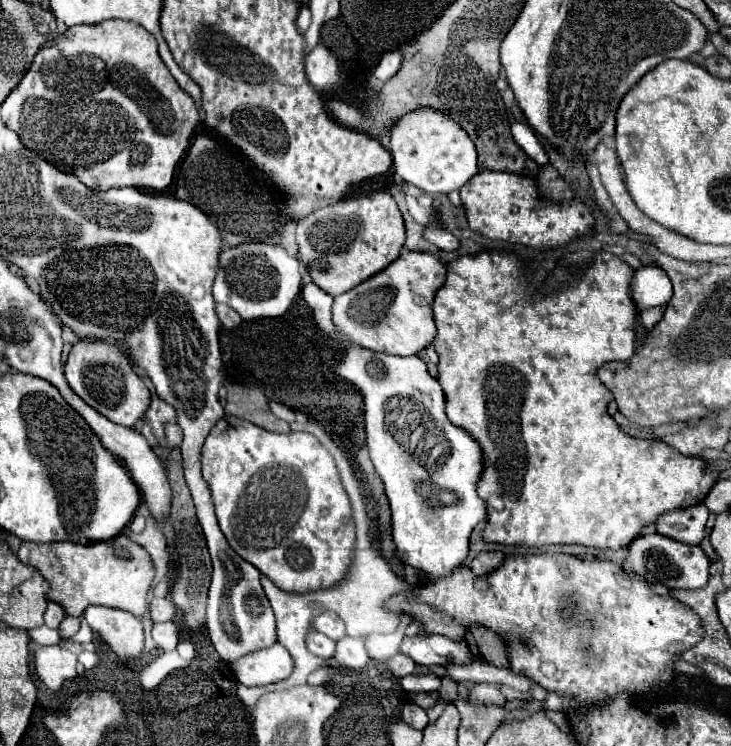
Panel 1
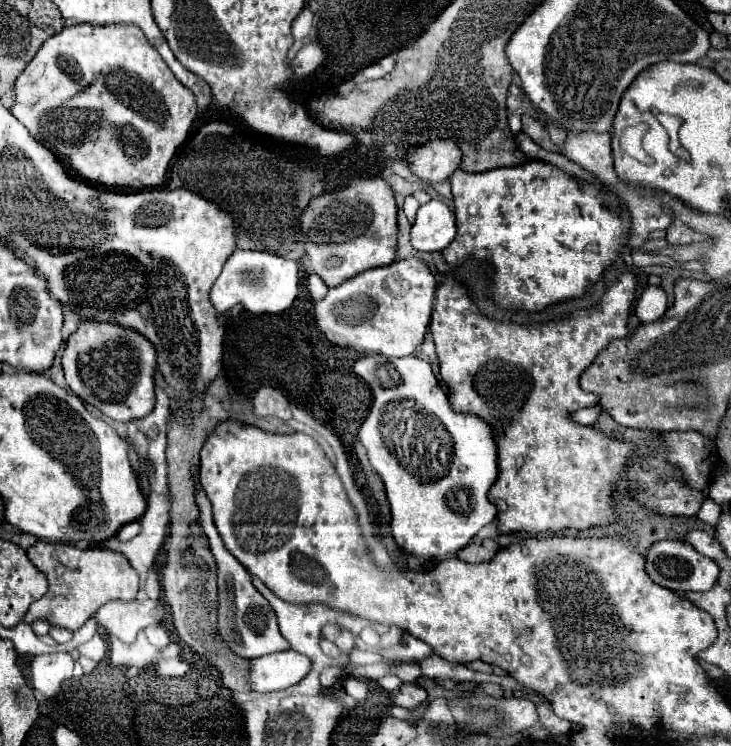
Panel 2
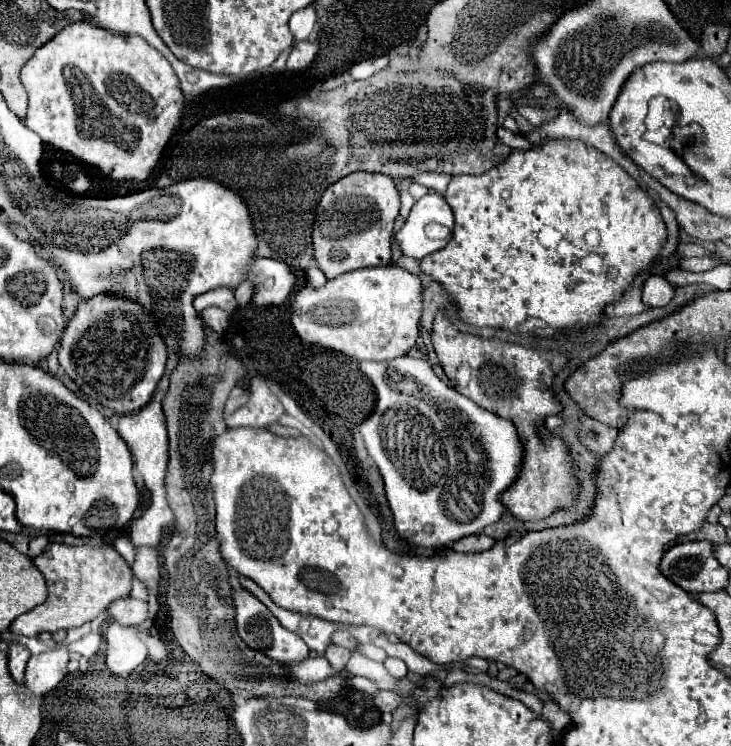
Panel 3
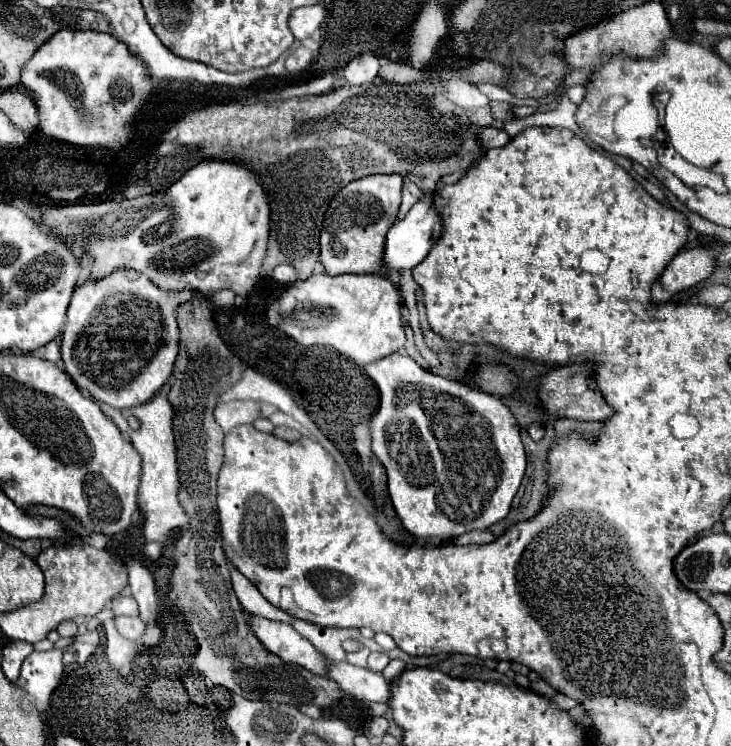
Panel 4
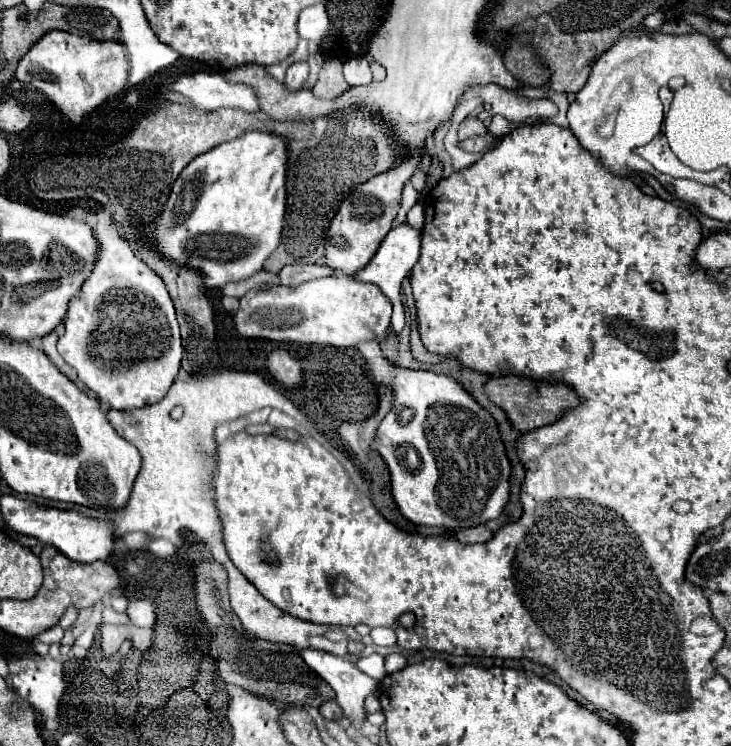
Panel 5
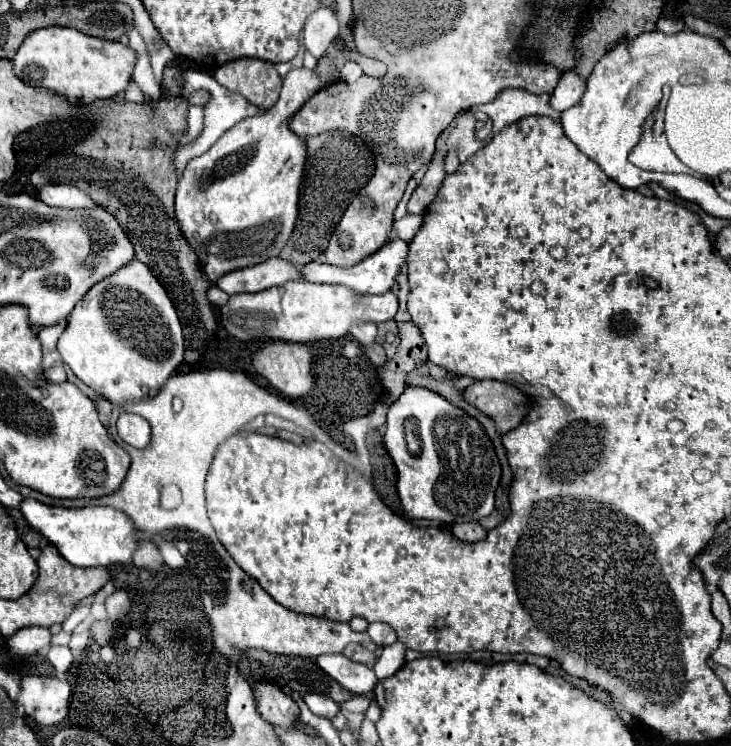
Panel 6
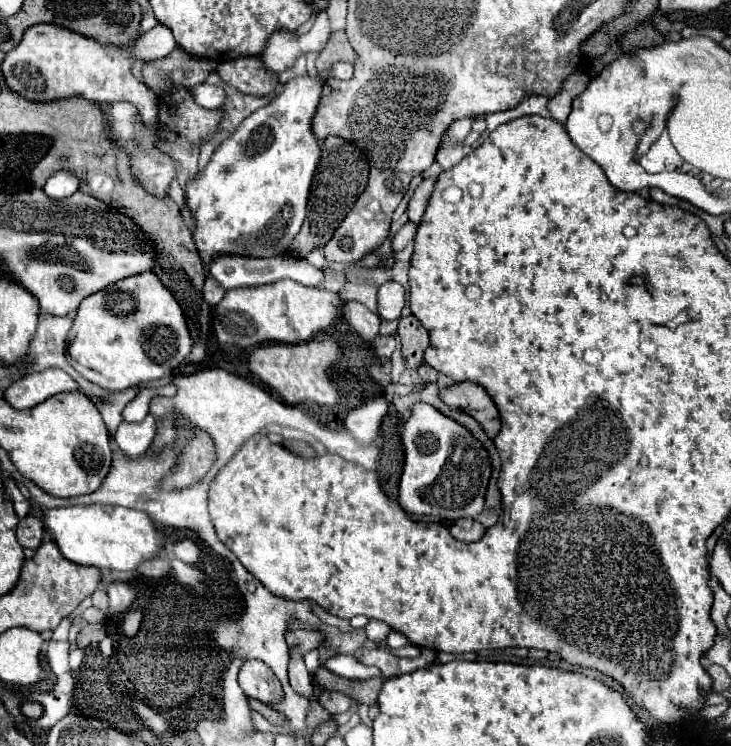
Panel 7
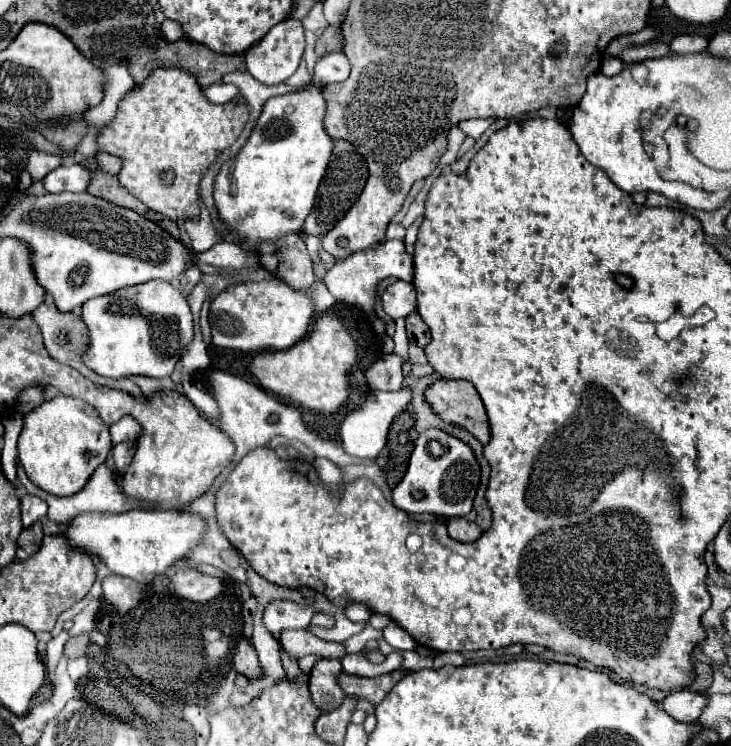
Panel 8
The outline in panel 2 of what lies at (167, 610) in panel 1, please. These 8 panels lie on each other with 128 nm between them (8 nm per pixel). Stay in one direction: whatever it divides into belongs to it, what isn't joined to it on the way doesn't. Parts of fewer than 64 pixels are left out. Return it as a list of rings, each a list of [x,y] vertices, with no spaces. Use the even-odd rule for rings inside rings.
[[[110,600],[94,614],[98,624],[122,642],[134,642],[142,628],[158,624],[162,616],[164,606],[156,600]]]

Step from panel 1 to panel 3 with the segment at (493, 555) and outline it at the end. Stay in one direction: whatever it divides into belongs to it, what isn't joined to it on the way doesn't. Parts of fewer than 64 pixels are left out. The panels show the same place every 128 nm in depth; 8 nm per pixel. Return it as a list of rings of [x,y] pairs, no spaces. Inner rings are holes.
[[[470,534],[468,538],[460,538],[458,542],[452,544],[452,550],[456,552],[484,552],[494,546],[494,538],[486,534]]]

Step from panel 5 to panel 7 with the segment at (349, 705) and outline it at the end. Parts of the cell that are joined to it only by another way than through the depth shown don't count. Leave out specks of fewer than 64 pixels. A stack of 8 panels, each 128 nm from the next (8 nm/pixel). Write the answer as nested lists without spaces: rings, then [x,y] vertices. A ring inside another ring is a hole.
[[[338,654],[338,656],[330,658],[326,662],[326,668],[338,676],[344,676],[350,680],[370,680],[370,678],[382,676],[382,672],[378,668],[366,666],[366,664],[358,662],[354,656],[346,656],[346,654]]]

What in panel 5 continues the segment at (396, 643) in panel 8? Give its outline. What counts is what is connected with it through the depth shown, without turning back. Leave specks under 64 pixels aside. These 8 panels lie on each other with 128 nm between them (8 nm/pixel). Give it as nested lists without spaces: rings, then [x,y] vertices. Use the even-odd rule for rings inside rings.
[[[388,654],[384,656],[384,668],[386,674],[394,674],[406,666],[406,656],[404,654]]]

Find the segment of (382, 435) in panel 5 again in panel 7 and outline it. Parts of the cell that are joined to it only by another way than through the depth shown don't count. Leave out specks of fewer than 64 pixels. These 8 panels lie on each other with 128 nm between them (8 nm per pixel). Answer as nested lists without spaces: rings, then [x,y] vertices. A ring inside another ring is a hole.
[[[348,302],[344,306],[344,316],[348,320],[348,324],[364,338],[365,341],[372,341],[378,336],[378,328],[380,328],[380,318],[378,314],[370,312],[366,306],[362,306],[360,302]],[[414,404],[410,418],[402,426],[402,442],[406,450],[404,472],[400,478],[400,492],[398,502],[408,514],[432,514],[444,520],[458,520],[458,518],[472,518],[484,508],[484,492],[490,480],[490,458],[486,448],[458,422],[446,418],[438,410],[428,404]]]

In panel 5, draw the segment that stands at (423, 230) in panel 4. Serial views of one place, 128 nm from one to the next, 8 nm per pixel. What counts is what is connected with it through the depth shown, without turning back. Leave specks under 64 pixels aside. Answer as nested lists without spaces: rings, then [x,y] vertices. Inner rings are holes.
[[[402,224],[398,228],[392,228],[386,238],[382,240],[378,252],[374,254],[374,258],[356,274],[352,274],[352,278],[356,278],[358,282],[368,282],[368,284],[376,284],[393,305],[393,313],[391,317],[391,330],[395,334],[399,334],[405,326],[405,313],[401,301],[401,285],[402,280],[410,274],[412,266],[416,264],[420,256],[420,232],[416,232],[414,228]]]

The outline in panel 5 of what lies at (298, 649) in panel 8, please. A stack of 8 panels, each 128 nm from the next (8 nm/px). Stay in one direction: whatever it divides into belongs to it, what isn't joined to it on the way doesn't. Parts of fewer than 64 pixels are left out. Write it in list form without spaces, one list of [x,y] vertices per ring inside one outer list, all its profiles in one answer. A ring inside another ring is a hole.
[[[328,700],[328,702],[324,702],[320,708],[318,708],[318,712],[320,712],[320,716],[324,718],[324,720],[332,720],[332,722],[338,722],[338,720],[342,720],[342,708],[338,708],[338,704],[336,704],[336,700]]]

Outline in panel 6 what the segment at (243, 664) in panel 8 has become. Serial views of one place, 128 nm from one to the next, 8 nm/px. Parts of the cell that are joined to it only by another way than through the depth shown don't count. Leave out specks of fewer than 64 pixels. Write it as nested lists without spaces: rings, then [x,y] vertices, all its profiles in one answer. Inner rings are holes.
[[[252,682],[252,694],[258,712],[270,724],[292,728],[298,718],[298,706],[290,694],[272,682]]]

